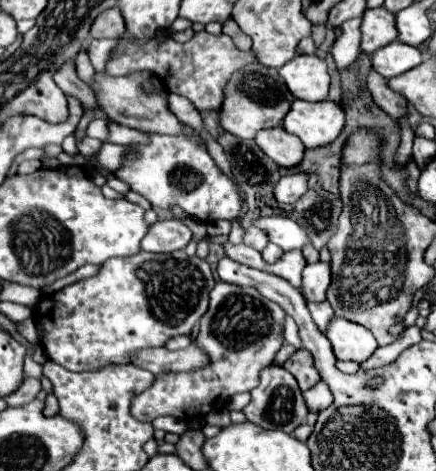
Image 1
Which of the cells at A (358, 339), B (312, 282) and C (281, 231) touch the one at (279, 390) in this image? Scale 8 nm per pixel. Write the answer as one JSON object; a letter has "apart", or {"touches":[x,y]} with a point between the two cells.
{"A":"apart","B":"apart","C":"apart"}

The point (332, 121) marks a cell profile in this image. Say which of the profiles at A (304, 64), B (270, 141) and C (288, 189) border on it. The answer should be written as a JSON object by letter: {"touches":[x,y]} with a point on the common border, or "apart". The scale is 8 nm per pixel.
{"A":{"touches":[309,101]},"B":{"touches":[293,134]},"C":"apart"}

